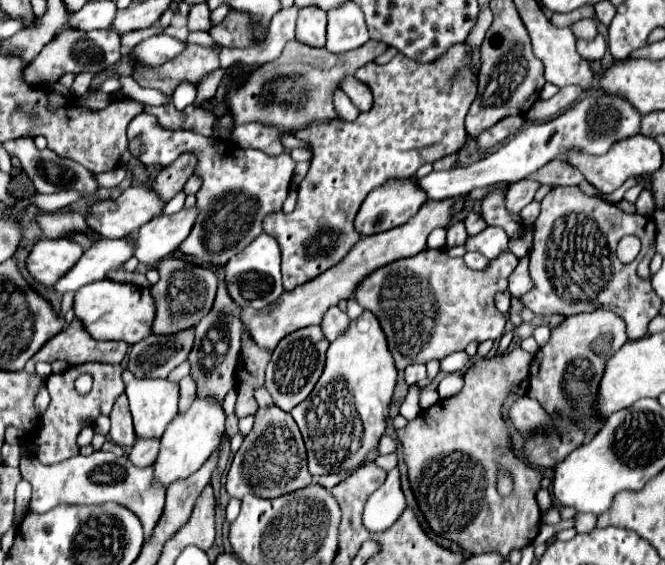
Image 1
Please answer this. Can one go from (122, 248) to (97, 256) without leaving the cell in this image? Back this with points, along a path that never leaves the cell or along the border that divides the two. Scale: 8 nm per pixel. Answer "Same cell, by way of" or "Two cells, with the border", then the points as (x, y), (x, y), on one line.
Same cell, by way of (109, 252)

